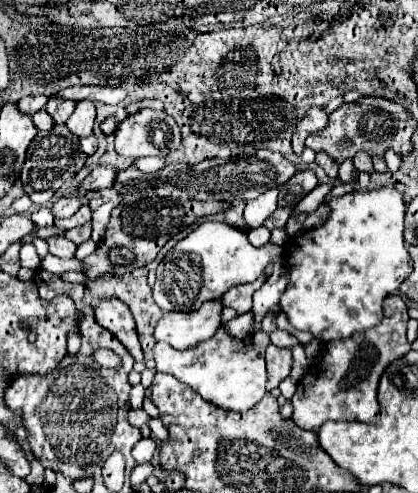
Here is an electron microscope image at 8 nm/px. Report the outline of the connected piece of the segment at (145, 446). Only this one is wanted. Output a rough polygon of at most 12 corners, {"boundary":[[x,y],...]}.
{"boundary":[[141,439],[133,447],[137,463],[149,463],[157,445],[153,439]]}

